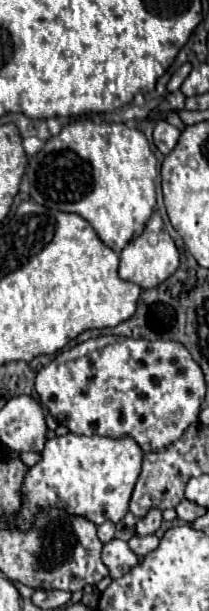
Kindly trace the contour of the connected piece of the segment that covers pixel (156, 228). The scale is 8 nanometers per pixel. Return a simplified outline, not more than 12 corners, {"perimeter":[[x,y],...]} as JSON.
{"perimeter":[[161,215],[121,251],[119,277],[153,289],[179,267]]}

